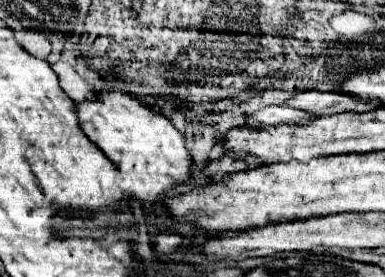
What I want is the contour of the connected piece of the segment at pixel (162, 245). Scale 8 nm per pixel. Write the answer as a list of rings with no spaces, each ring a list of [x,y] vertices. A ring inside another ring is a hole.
[[[161,232],[157,238],[155,238],[155,250],[159,254],[173,254],[179,244],[181,244],[181,236],[179,234],[173,234],[173,232]]]

